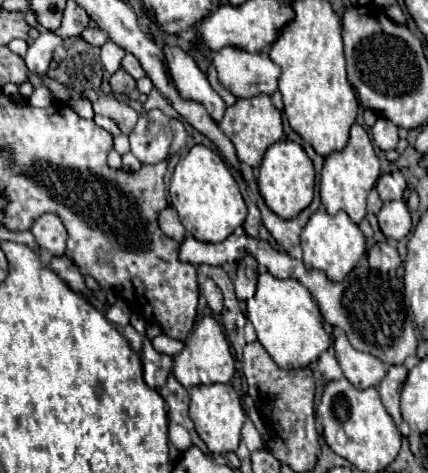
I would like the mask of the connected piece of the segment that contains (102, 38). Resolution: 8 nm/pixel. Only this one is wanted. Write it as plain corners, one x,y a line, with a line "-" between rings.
90,26
82,32
82,38
84,38
86,42
90,42
92,46
102,46
102,44
108,40
108,36
106,36
104,30
100,30
100,28
90,28

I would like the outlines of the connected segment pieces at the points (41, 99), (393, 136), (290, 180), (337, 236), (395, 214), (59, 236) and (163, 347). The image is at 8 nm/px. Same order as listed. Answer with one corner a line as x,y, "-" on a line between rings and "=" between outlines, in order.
40,86
40,88
36,88
34,90
34,94
30,96
30,106
38,106
38,108
46,108
46,106
50,106
52,104
52,100
54,100
54,94
50,92
50,88
46,88
46,86
=
380,116
372,126
372,140
380,150
394,150
398,144
398,128
=
280,140
272,144
260,164
260,176
258,176
258,188
266,202
266,206
272,212
278,212
278,216
298,216
302,208
310,206
314,196
314,166
308,154
302,150
300,144
292,140
=
316,210
306,228
302,230
302,250
304,250
304,264
310,270
320,270
326,274
328,280
342,282
344,276
358,264
358,260
364,256
366,242
360,232
360,228
348,218
346,212
338,212
336,216
330,216
326,210
=
402,200
384,202
382,210
378,212
378,224
386,238
402,240
412,228
412,220
406,204
=
42,214
32,224
32,234
40,248
48,250
50,254
64,254
66,250
66,228
56,214
=
158,334
158,336
152,340
152,346
154,346
158,352
162,352
162,354
176,356
176,354
182,350
184,344
182,344
180,340
174,340
174,338
166,336
166,334

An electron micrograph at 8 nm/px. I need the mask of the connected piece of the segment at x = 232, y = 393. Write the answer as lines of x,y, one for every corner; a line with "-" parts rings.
210,384
210,386
192,388
190,390
190,418
196,426
198,436
204,440
204,444
208,446
212,454
236,452
246,414
240,406
240,396
230,384

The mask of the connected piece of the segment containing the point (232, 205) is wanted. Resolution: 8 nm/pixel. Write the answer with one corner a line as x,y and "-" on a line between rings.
194,146
178,160
168,192
182,226
200,242
222,242
238,226
242,226
246,218
246,204
230,168
216,152
206,146

